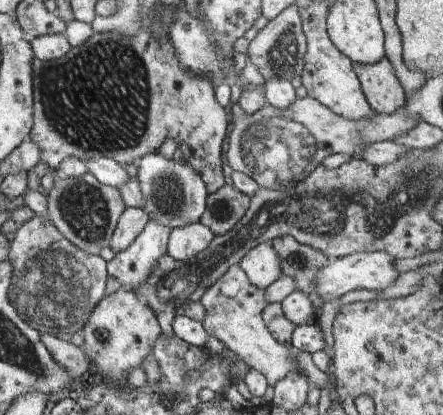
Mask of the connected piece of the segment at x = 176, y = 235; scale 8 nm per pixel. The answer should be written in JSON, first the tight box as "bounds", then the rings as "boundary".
{"bounds":[167,221,215,262],"boundary":[[[200,221],[174,228],[169,235],[167,253],[176,261],[186,262],[204,251],[215,237],[215,233]]]}

